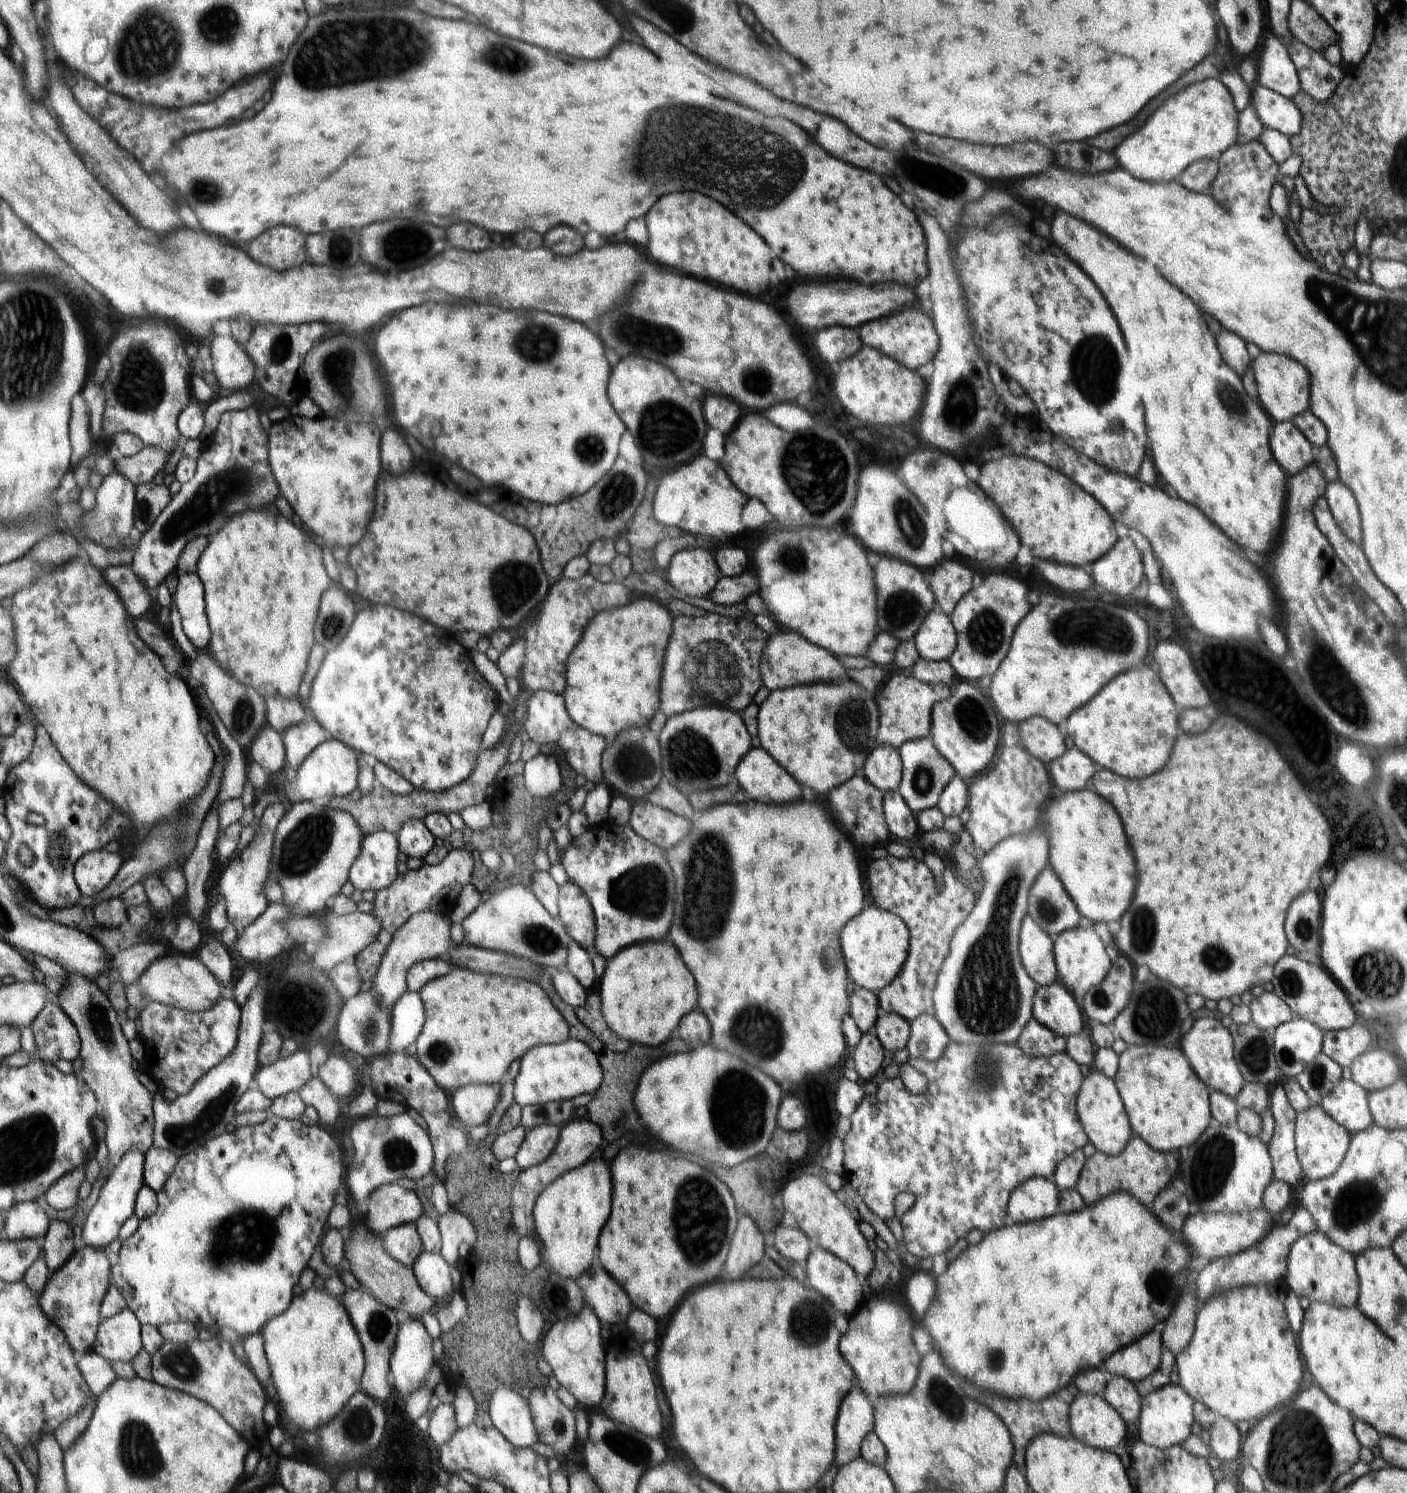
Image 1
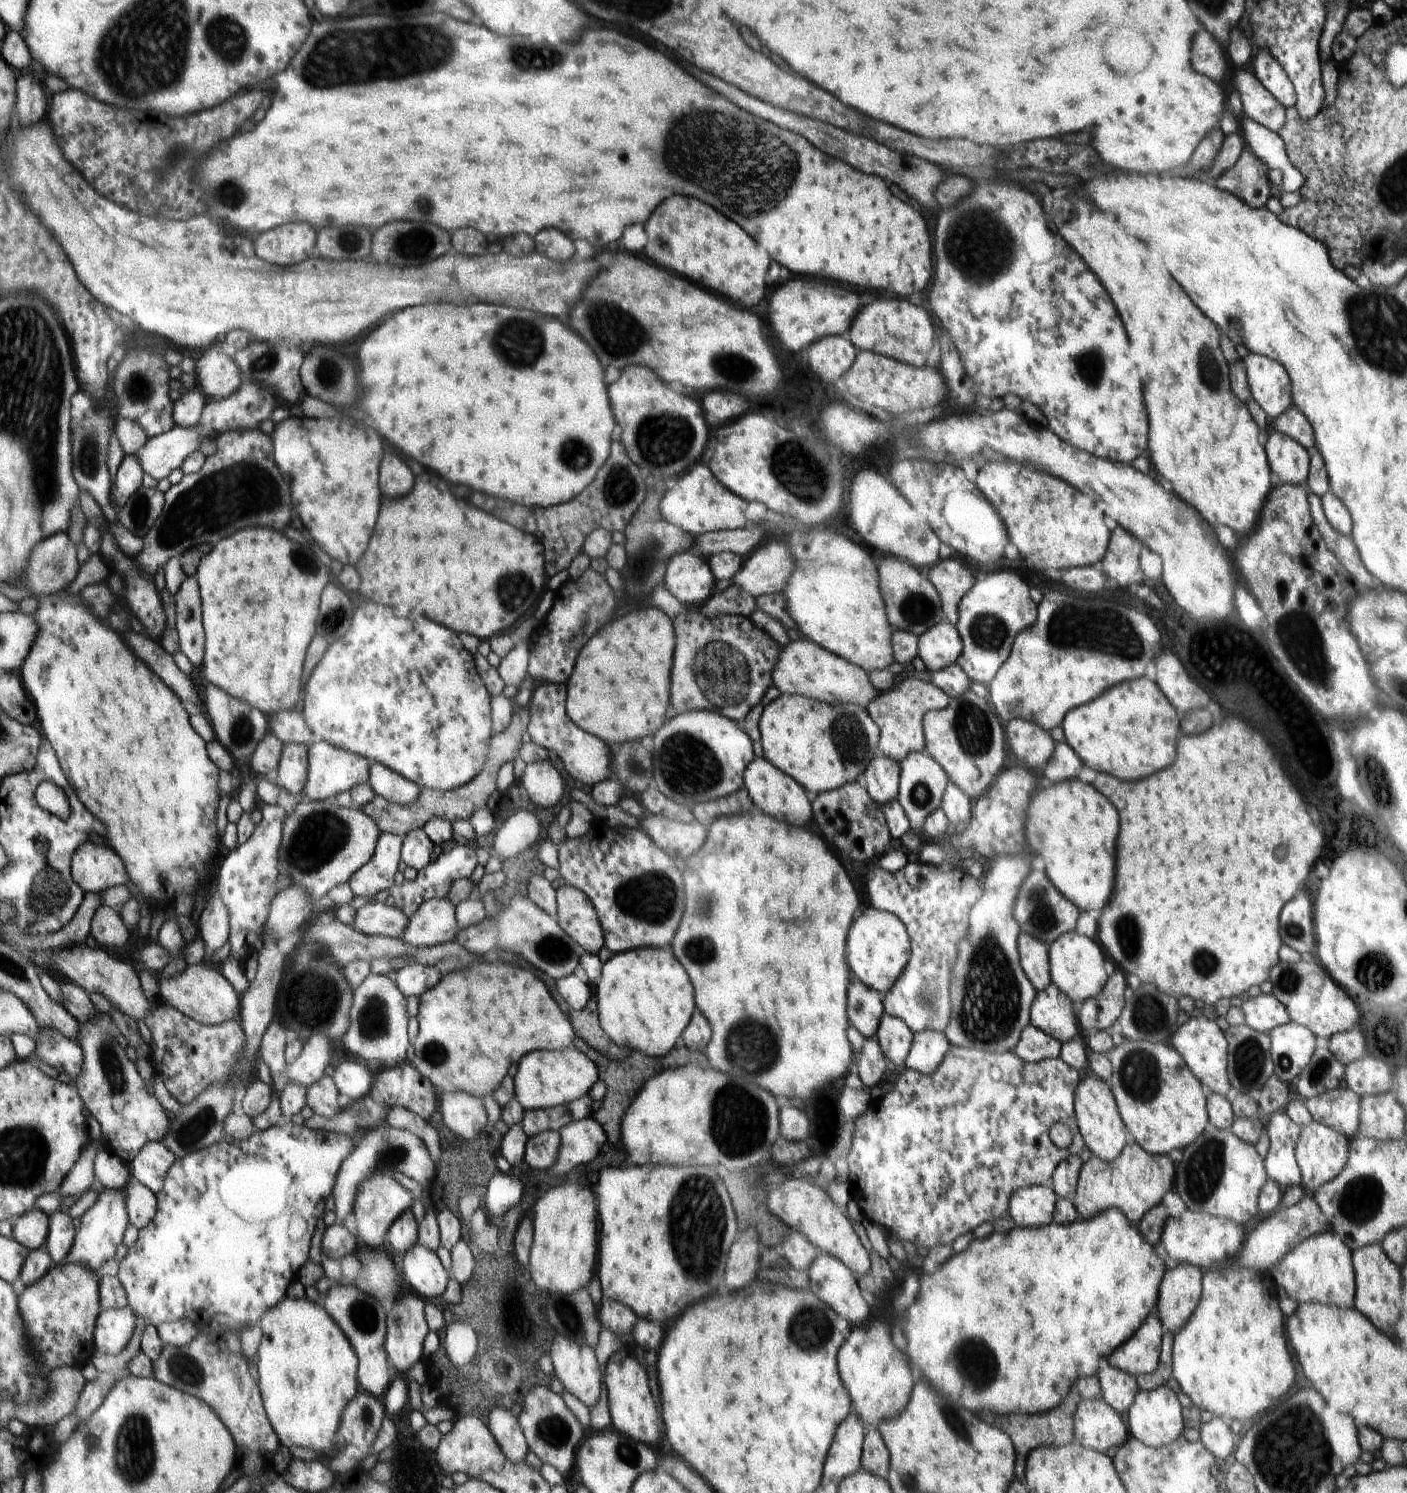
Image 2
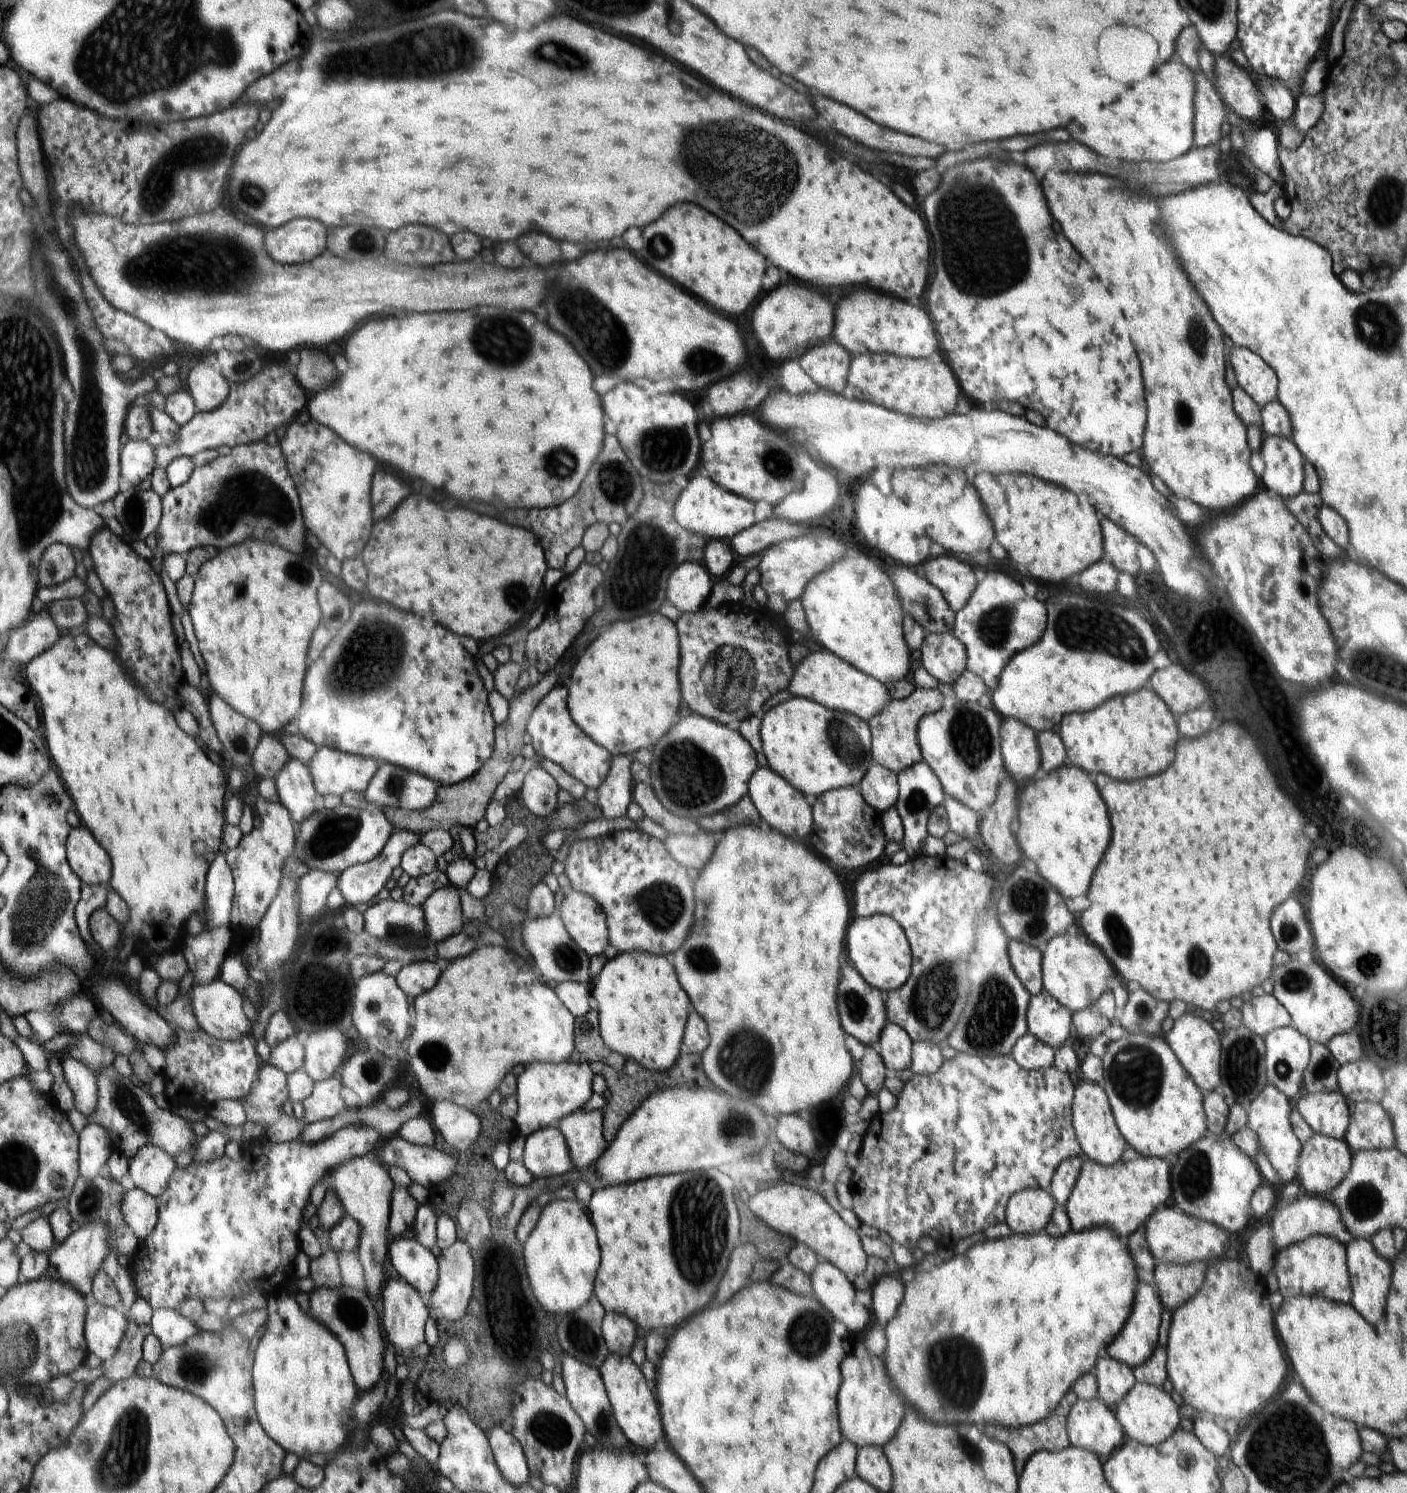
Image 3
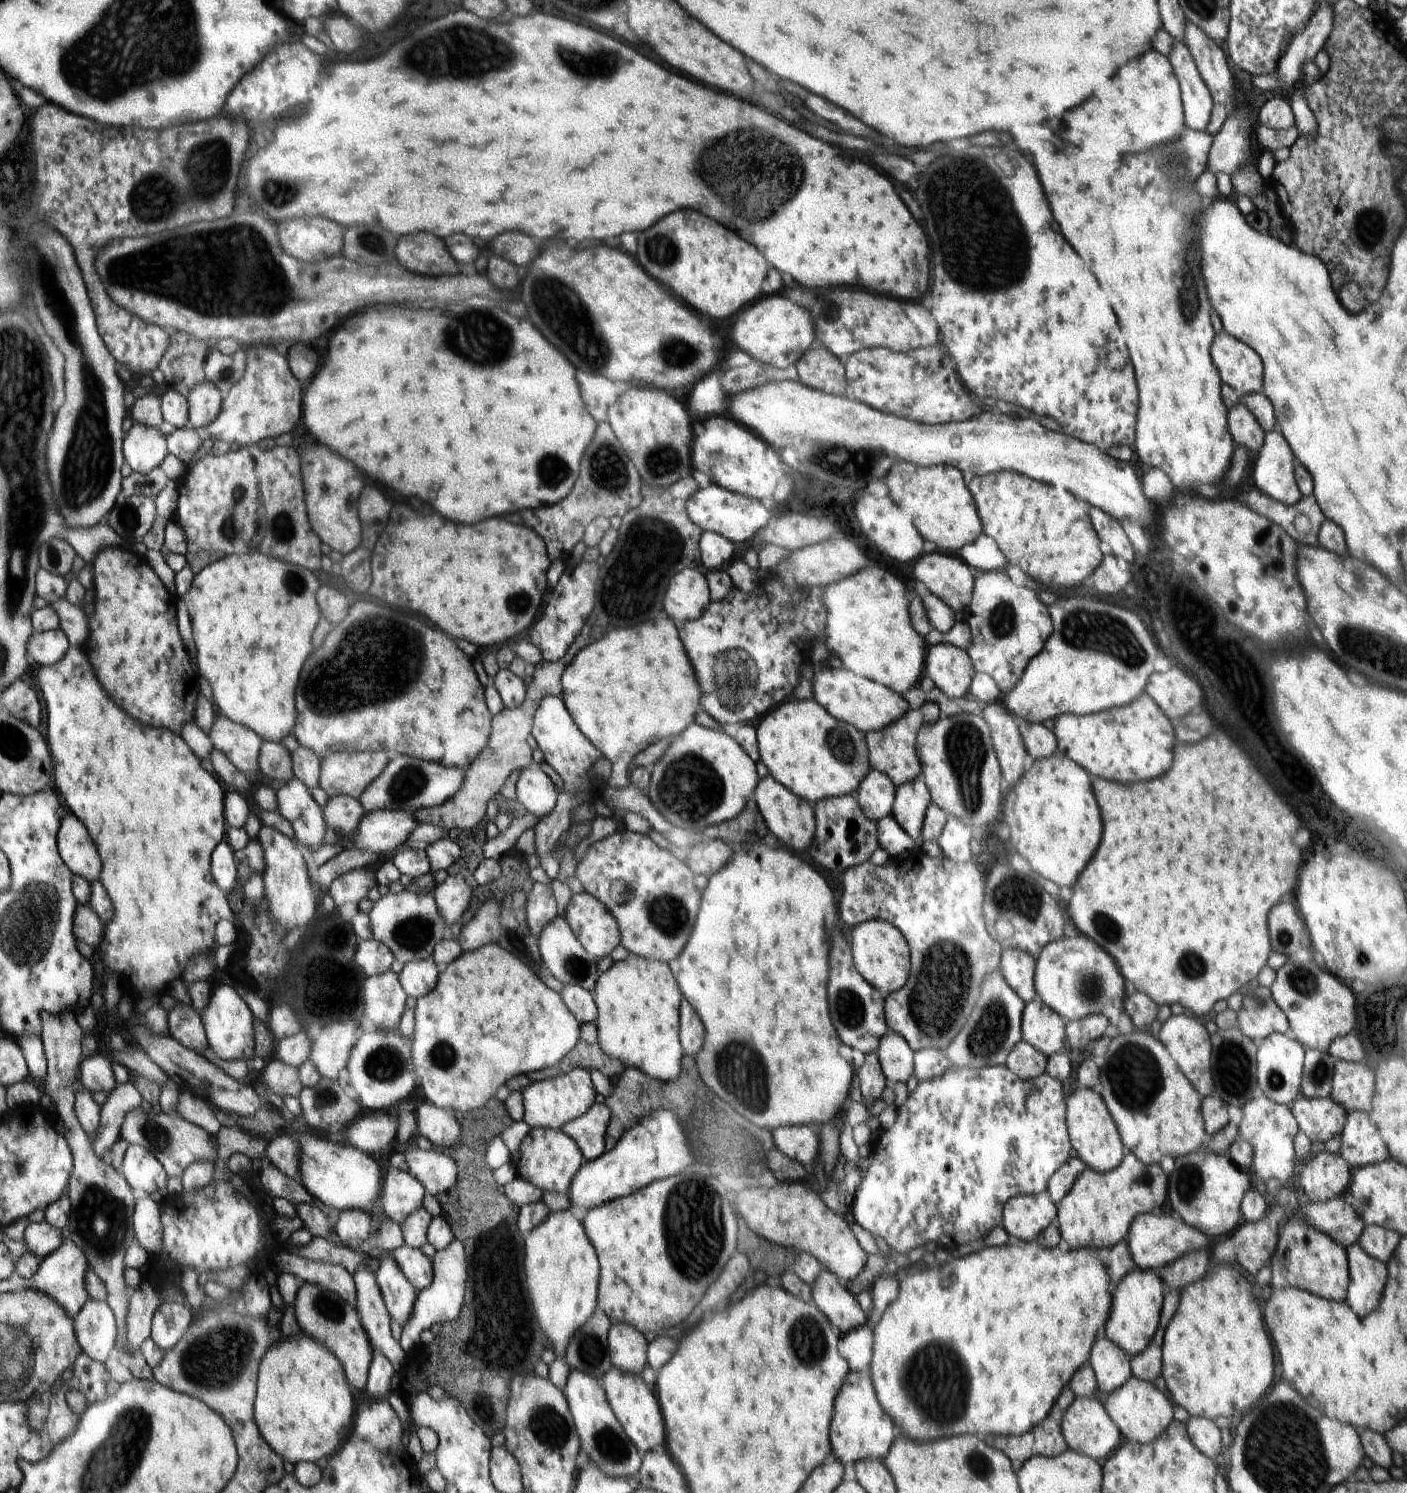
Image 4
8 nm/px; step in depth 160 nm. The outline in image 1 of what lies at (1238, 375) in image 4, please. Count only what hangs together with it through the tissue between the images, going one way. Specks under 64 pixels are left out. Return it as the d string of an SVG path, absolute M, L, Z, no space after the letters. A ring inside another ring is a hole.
M1261 352L1250 364L1260 405L1276 422L1292 421L1297 414L1309 408L1310 375L1297 360L1274 352Z

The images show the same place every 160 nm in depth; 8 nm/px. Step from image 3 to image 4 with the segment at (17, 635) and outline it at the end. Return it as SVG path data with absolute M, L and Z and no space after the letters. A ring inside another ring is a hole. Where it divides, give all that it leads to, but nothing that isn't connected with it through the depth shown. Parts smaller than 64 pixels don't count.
M59 629L35 633L30 640L28 650L30 659L38 662L40 667L52 666L66 657L72 647L69 630Z

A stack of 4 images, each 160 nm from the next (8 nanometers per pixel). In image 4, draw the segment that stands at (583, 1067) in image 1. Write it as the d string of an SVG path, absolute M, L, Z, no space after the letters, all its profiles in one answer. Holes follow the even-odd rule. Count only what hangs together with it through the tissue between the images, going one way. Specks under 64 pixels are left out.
M576 1067L571 1072L554 1076L541 1082L530 1082L529 1086L520 1090L523 1098L523 1121L531 1128L562 1129L570 1120L583 1116L596 1103L596 1089L593 1085L592 1073Z

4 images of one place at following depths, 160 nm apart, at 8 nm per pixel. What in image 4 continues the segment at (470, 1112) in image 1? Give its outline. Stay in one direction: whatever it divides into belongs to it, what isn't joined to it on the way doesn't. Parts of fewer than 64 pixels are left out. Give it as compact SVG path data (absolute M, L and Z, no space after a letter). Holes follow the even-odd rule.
M429 1101L418 1108L415 1118L417 1132L436 1146L454 1146L462 1132L461 1120L453 1109L439 1108Z

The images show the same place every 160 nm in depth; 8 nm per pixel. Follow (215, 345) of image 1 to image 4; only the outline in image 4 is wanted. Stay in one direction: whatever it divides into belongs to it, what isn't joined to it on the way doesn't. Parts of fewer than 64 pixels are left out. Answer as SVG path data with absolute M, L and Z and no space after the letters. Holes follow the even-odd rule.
M202 382L192 386L190 395L187 397L189 407L189 426L201 432L217 420L222 408L222 394L214 386Z

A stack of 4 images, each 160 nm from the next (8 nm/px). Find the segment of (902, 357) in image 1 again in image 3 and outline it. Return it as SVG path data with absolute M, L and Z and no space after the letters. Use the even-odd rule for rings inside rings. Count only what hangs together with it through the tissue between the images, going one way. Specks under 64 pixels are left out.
M850 290L836 304L834 312L834 336L838 344L842 344L850 357L855 355L894 354L906 358L930 358L936 350L938 340L930 322L930 316L916 306L910 306L904 300L892 298L888 294L880 294L876 290Z

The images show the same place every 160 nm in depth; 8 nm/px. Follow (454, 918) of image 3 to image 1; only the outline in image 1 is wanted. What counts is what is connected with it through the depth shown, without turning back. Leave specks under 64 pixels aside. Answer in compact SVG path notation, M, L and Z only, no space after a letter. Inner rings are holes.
M420 911L414 914L396 932L396 937L389 944L385 956L381 960L380 970L374 976L372 990L383 1007L392 1008L393 1004L400 998L400 995L408 990L409 971L421 961L428 959L447 958L449 948L453 945L450 939L451 921L448 914L437 911Z

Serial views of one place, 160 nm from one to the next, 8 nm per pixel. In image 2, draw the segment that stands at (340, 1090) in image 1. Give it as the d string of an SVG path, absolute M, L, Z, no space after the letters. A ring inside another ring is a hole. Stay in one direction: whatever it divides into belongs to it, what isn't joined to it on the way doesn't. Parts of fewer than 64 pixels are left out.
M340 1062L334 1069L329 1070L329 1073L341 1093L349 1096L354 1103L370 1092L372 1076L368 1068L358 1062Z

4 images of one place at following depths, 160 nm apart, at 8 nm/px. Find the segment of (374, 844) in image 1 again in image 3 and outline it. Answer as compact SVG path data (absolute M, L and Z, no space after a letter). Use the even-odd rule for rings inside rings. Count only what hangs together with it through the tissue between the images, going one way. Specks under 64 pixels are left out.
M410 830L395 831L389 843L385 845L384 851L376 859L366 863L356 864L340 873L337 879L337 888L342 892L347 905L355 906L375 902L378 894L385 888L389 879L392 878L393 870L400 866L401 857L404 855L404 852L410 846L414 846L419 839L420 836L414 832L410 832Z

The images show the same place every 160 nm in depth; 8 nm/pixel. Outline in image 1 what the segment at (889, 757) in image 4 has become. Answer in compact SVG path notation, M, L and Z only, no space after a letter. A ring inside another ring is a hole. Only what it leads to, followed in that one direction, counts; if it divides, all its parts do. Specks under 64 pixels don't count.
M894 674L884 690L876 698L880 716L880 732L877 744L889 744L899 749L906 742L928 739L932 735L933 707L939 701L944 702L952 694L952 687L945 684L928 684L917 677Z

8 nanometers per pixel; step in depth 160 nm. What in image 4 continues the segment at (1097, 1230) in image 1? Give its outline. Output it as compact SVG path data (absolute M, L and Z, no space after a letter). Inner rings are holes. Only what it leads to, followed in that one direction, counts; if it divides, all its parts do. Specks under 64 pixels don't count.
M1018 1239L1006 1246L985 1246L979 1252L974 1252L966 1258L958 1257L958 1260L942 1264L940 1268L934 1268L934 1270L928 1270L928 1268L924 1270L919 1266L902 1270L898 1276L900 1284L898 1298L888 1306L888 1310L882 1314L880 1322L873 1330L874 1354L869 1369L878 1400L884 1406L882 1410L886 1410L886 1414L892 1416L894 1424L902 1430L902 1434L906 1434L906 1437L916 1442L942 1440L944 1436L978 1434L978 1432L1020 1436L1032 1430L1036 1424L1041 1424L1050 1414L1061 1390L1069 1385L1072 1376L1084 1364L1089 1363L1092 1346L1098 1336L1097 1332L1100 1327L1106 1326L1110 1318L1110 1310L1112 1310L1110 1276L1106 1272L1103 1260L1094 1254L1095 1251L1090 1248L1069 1248L1061 1251L1058 1247L1042 1248L1038 1242Z

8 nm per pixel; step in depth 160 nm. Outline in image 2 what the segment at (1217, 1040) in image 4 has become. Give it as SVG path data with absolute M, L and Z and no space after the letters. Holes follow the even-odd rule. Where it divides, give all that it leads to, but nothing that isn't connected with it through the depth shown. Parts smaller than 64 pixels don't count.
M1224 1022L1220 1026L1227 1040L1227 1071L1231 1088L1250 1095L1254 1100L1265 1086L1266 1080L1273 1075L1273 1060L1271 1059L1271 1040L1267 1033L1252 1030L1248 1025L1228 1026L1224 1030Z

